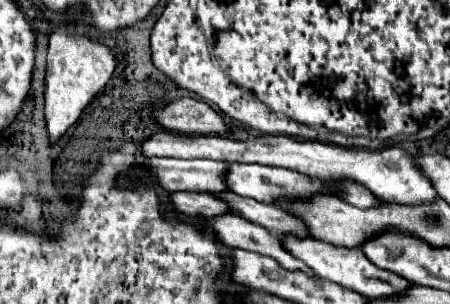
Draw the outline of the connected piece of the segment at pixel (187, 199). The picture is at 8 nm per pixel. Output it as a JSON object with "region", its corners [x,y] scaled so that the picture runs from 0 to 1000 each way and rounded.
{"region":[[[384,635],[380,661],[389,674],[389,694],[402,707],[424,707],[424,714],[487,714],[513,701],[513,681],[504,674],[500,655],[487,655],[482,641],[469,635]]]}

